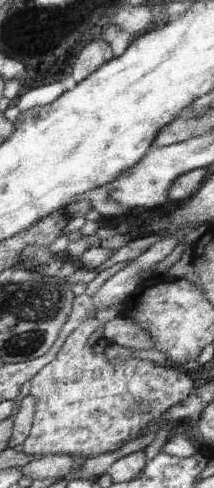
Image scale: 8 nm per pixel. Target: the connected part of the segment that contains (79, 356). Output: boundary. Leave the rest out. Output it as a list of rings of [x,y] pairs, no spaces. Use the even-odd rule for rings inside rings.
[[[95,317],[87,318],[84,322],[79,324],[79,327],[75,328],[70,334],[67,340],[63,343],[63,346],[57,353],[55,359],[50,363],[45,365],[32,379],[31,379],[31,389],[29,393],[37,399],[36,402],[36,413],[32,423],[32,428],[27,439],[22,443],[23,452],[29,453],[29,455],[51,455],[51,454],[63,454],[73,458],[73,463],[77,465],[77,468],[86,461],[86,458],[97,457],[98,455],[103,455],[103,453],[114,452],[121,446],[121,443],[129,442],[129,439],[137,438],[137,435],[141,434],[141,431],[145,430],[147,423],[151,419],[155,420],[155,417],[159,417],[161,413],[167,412],[169,407],[173,408],[175,403],[179,401],[183,402],[183,399],[187,399],[195,387],[195,381],[189,377],[189,372],[183,369],[167,369],[167,366],[159,367],[155,365],[153,361],[140,358],[132,359],[121,359],[119,360],[119,355],[117,355],[117,361],[111,362],[111,360],[105,360],[105,350],[99,354],[95,354],[93,351],[94,345],[89,345],[89,335],[93,333],[100,325],[100,321]]]

